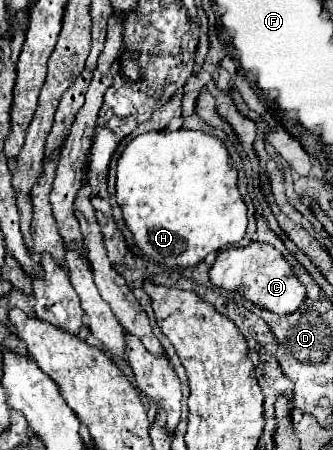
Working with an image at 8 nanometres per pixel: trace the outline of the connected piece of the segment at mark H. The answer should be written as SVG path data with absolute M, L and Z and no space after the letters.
M185 128L175 130L175 132L157 130L157 132L143 132L135 140L131 140L129 146L123 150L123 154L119 158L119 164L117 164L117 204L123 210L125 224L133 232L133 238L135 238L137 246L141 248L141 252L149 260L165 264L169 268L173 268L173 266L183 266L183 268L185 266L195 266L195 264L203 262L207 254L217 252L221 248L227 248L227 246L239 242L245 236L245 230L247 230L247 206L245 206L245 202L243 202L243 198L239 194L239 188L237 188L237 170L231 166L231 156L229 156L229 152L225 148L225 142L219 140L217 136L201 132L201 130L185 130Z

